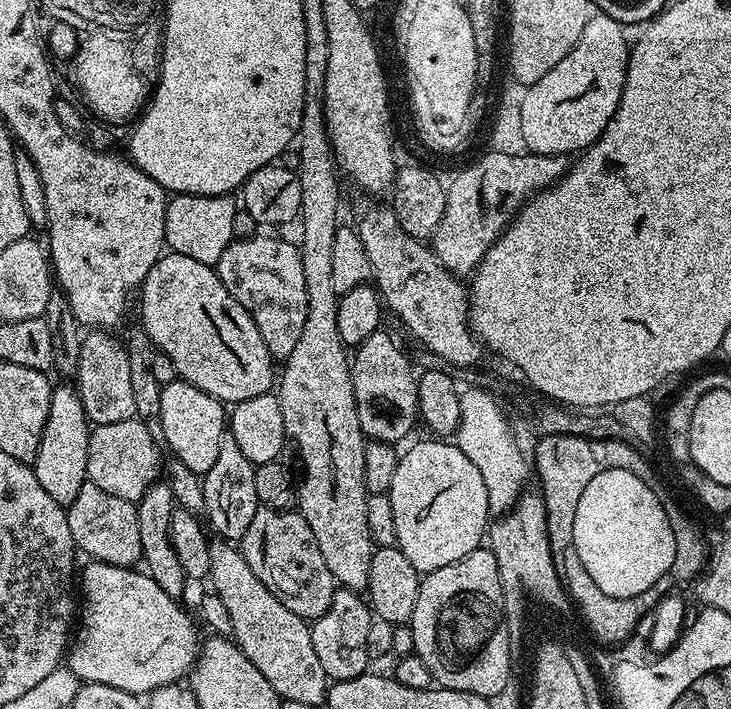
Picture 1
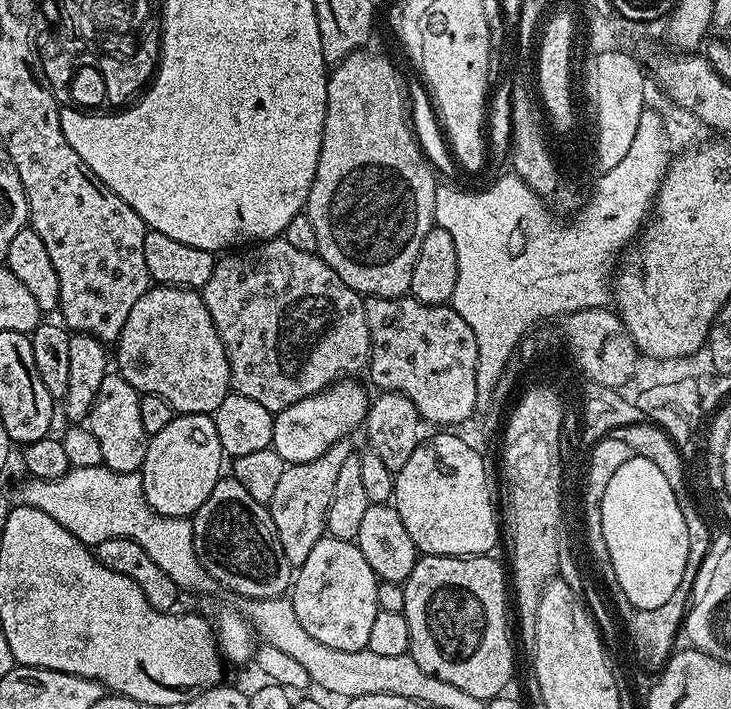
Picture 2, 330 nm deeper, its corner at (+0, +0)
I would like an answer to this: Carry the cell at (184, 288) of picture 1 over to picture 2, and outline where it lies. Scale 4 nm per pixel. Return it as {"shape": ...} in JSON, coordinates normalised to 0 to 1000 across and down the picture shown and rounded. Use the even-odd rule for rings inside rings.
{"shape":[[[204,405],[202,412],[194,415],[189,426],[183,426],[172,447],[172,460],[167,460],[167,471],[156,481],[156,491],[156,513],[164,518],[160,519],[163,530],[196,557],[227,561],[237,583],[294,584],[298,573],[304,573],[315,556],[315,511],[309,505],[304,477],[298,477],[298,465],[287,449],[287,437],[282,437],[282,426],[272,410],[261,406]]]}

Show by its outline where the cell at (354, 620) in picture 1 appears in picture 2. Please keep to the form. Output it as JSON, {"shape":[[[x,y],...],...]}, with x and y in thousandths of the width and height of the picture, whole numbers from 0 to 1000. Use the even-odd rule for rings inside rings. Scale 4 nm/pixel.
{"shape":[[[445,755],[430,767],[419,791],[409,797],[397,845],[408,877],[423,896],[457,917],[486,920],[503,911],[508,882],[518,863],[517,824],[518,818],[486,763]]]}

